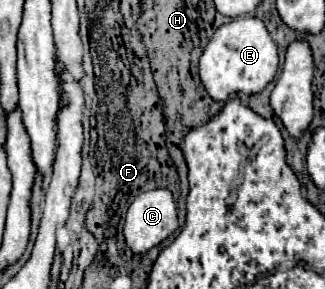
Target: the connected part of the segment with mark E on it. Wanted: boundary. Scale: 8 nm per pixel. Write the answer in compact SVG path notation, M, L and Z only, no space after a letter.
M240 17L222 25L200 57L200 79L214 101L228 101L236 93L256 95L274 79L278 71L278 49L264 23L256 17Z

